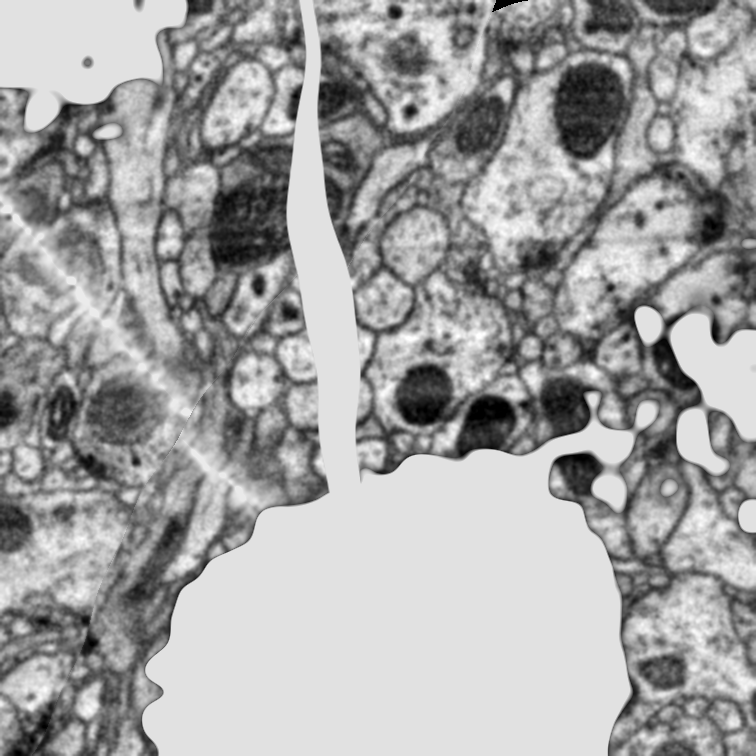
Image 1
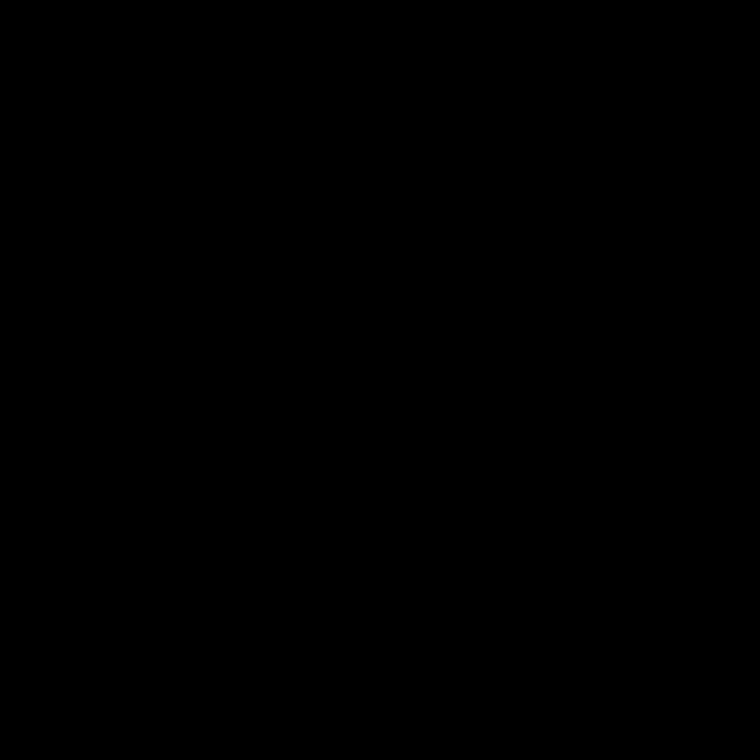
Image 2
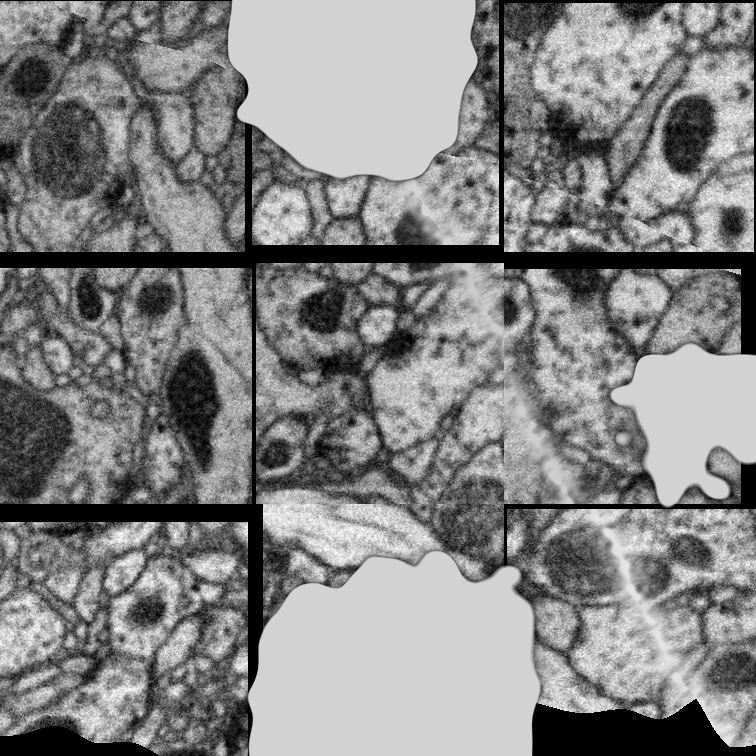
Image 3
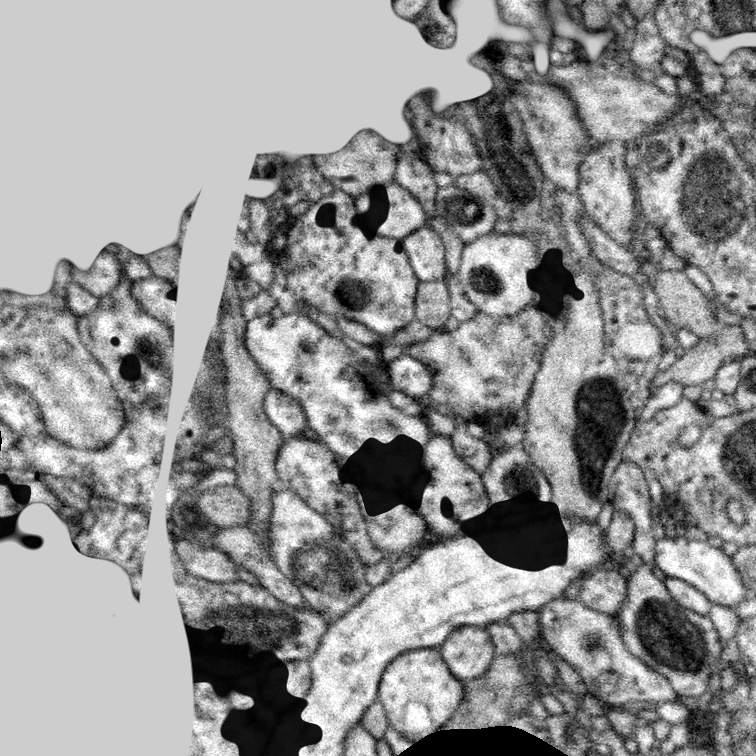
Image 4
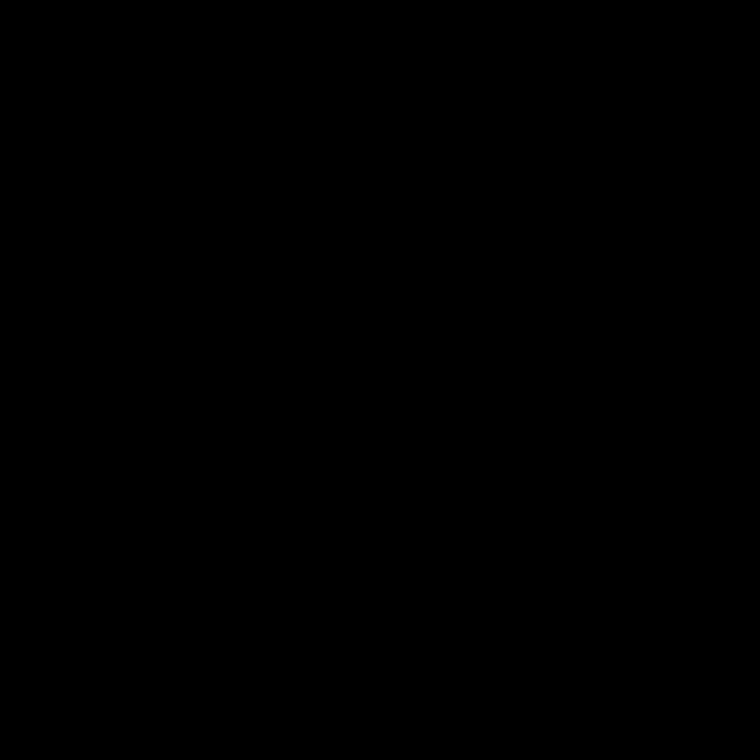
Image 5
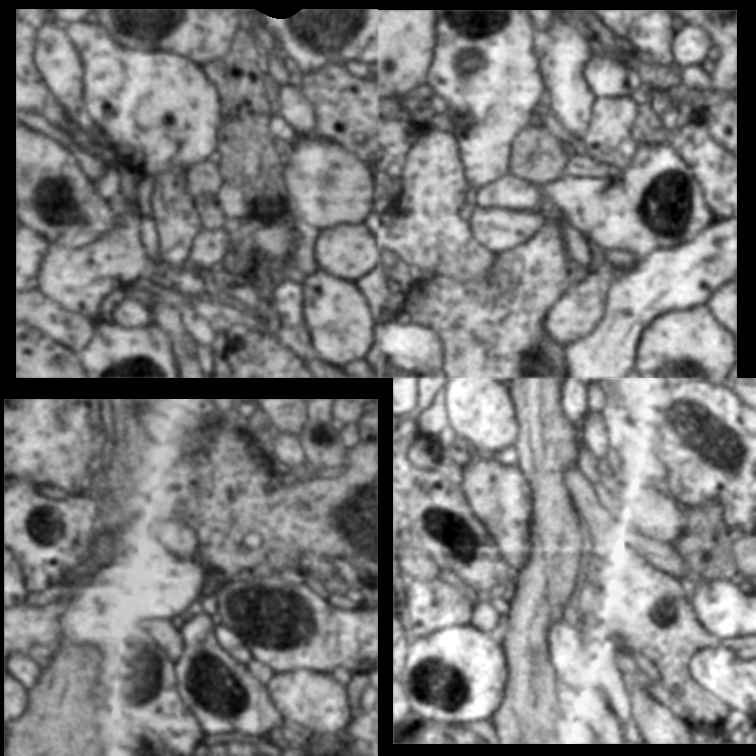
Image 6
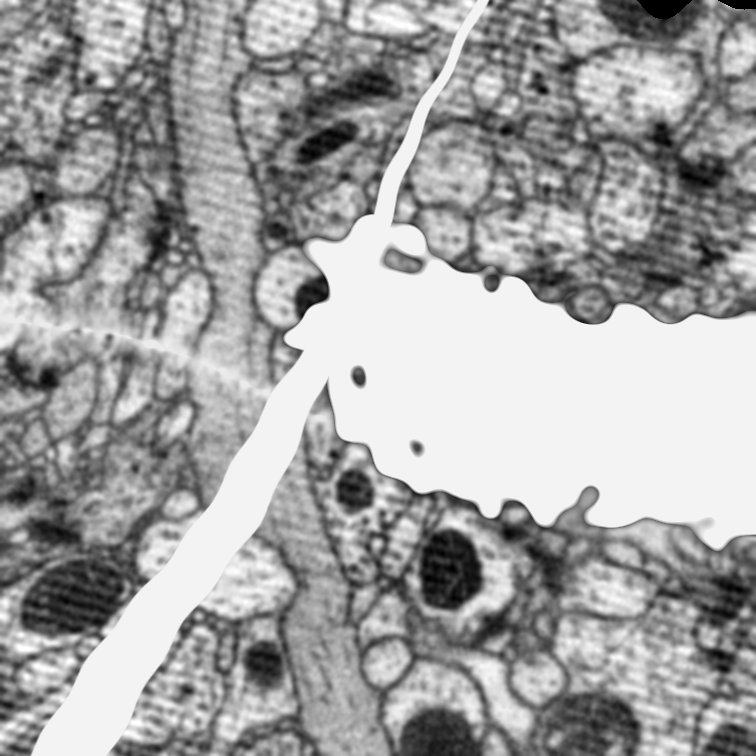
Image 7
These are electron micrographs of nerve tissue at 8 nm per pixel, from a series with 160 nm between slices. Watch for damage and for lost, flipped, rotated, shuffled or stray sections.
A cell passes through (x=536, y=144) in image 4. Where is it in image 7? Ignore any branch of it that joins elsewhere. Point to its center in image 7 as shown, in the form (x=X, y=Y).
(x=264, y=102)

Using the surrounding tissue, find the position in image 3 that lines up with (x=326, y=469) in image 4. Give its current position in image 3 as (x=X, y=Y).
(x=465, y=414)

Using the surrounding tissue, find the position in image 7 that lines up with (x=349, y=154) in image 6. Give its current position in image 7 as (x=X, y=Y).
(x=434, y=139)

